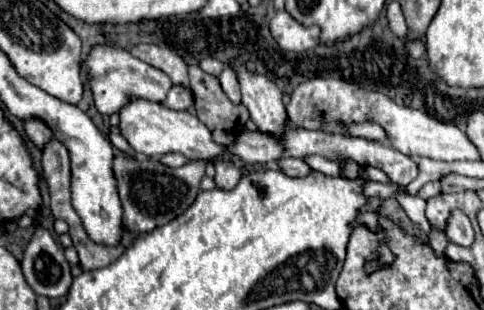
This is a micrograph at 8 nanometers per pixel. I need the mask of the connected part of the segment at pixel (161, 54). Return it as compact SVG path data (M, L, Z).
M137 44L129 50L135 58L163 70L173 84L183 84L189 86L189 78L187 78L187 64L181 60L181 56L177 56L173 50L169 48L161 48L161 46L153 46L153 44Z

